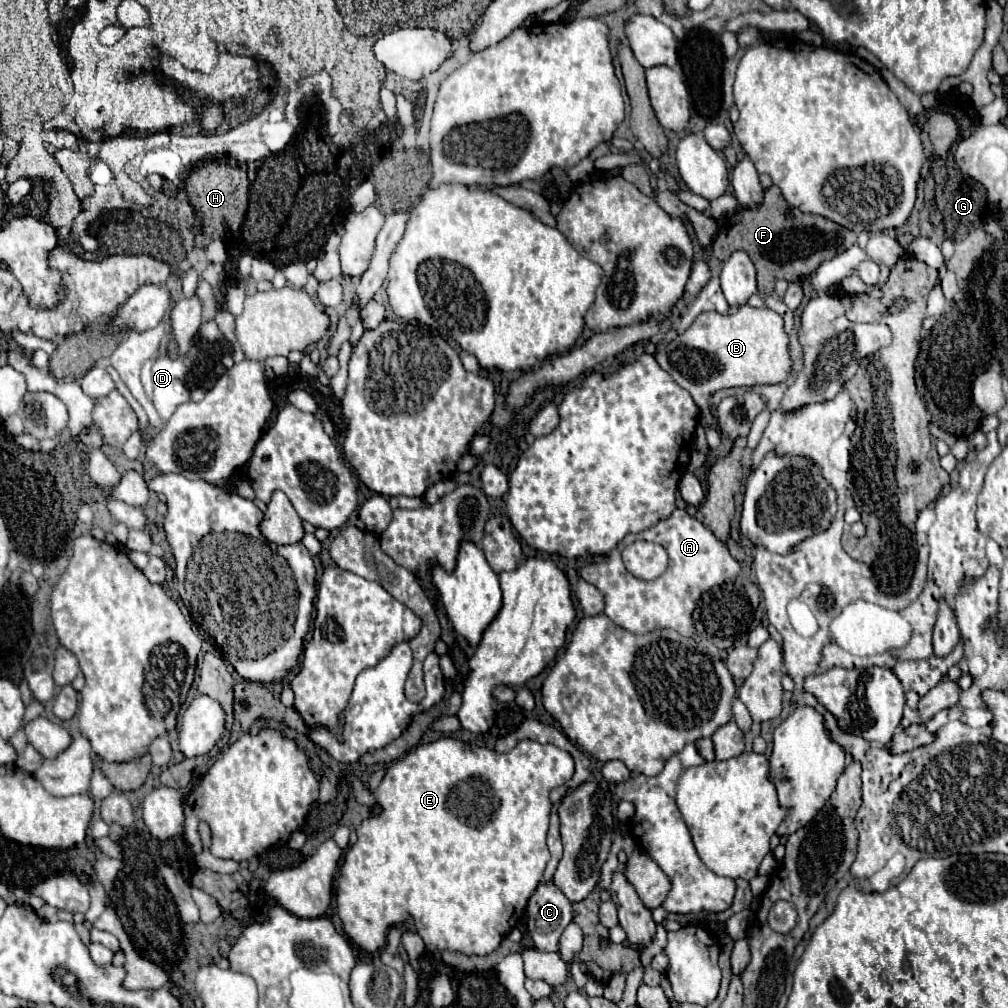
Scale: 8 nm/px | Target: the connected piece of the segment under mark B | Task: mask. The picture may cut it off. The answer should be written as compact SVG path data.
M748 304L740 306L736 314L718 314L718 312L704 312L700 314L692 326L678 334L670 344L666 344L664 350L654 354L656 362L660 364L662 370L666 370L676 384L680 384L684 390L690 392L690 396L696 400L696 404L702 410L702 428L714 428L714 418L712 418L712 408L708 404L708 398L718 392L720 388L730 388L730 386L756 386L756 384L776 384L784 382L786 376L792 372L790 370L790 356L788 356L788 336L784 334L782 318L766 308L752 308Z

